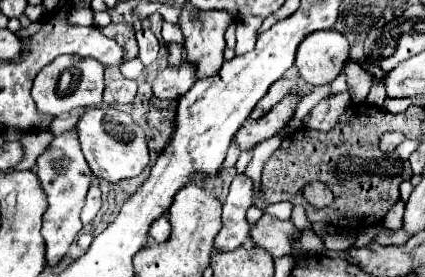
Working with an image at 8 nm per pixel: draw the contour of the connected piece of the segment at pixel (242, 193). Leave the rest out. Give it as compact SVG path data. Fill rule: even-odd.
M235 175L222 207L222 227L215 239L215 247L221 247L223 251L233 251L247 241L249 225L245 221L245 213L251 205L253 179L249 179L247 175Z

